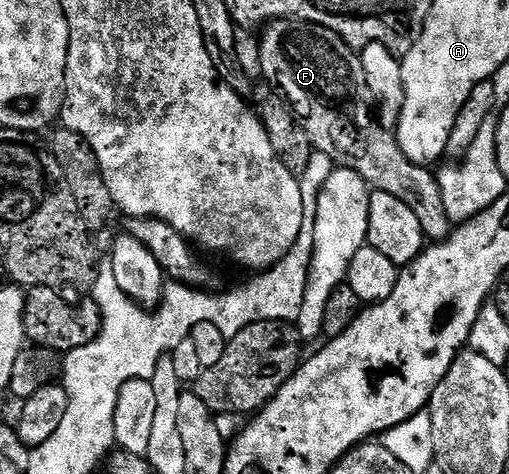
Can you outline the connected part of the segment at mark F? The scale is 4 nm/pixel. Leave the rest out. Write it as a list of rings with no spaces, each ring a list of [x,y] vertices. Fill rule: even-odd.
[[[270,20],[260,29],[262,74],[266,81],[281,87],[284,97],[297,120],[307,130],[314,149],[322,156],[335,158],[336,163],[352,172],[358,172],[370,189],[395,194],[407,206],[415,210],[419,226],[423,226],[426,241],[440,242],[448,238],[451,221],[447,206],[443,206],[443,190],[439,190],[436,175],[424,164],[416,164],[403,154],[397,144],[397,137],[377,120],[371,86],[367,86],[367,74],[363,74],[360,55],[346,44],[340,31],[329,29],[325,24],[308,24],[306,20]]]

